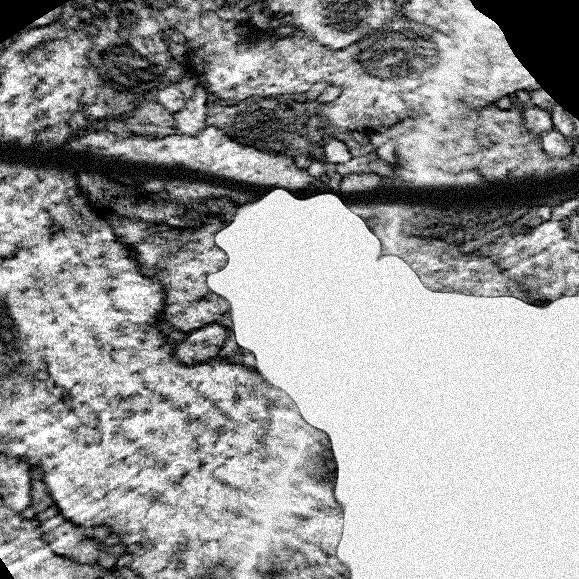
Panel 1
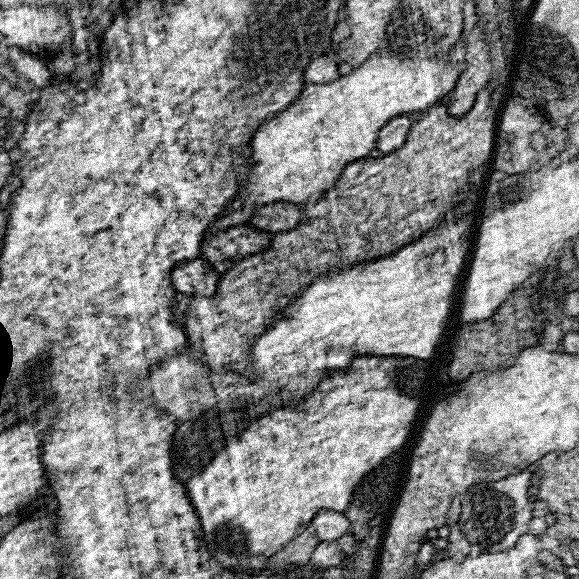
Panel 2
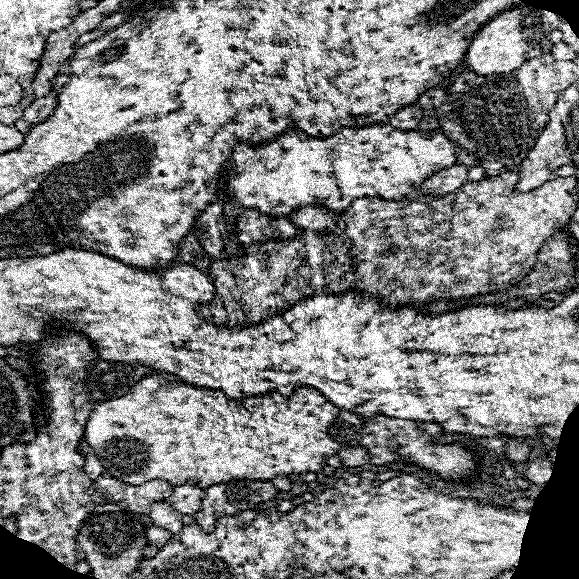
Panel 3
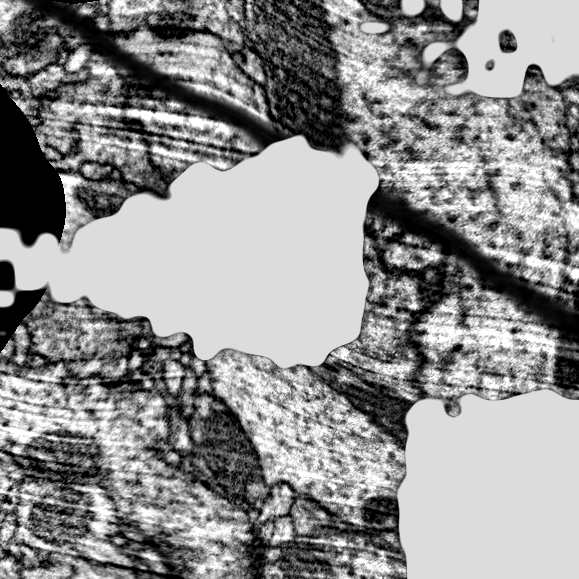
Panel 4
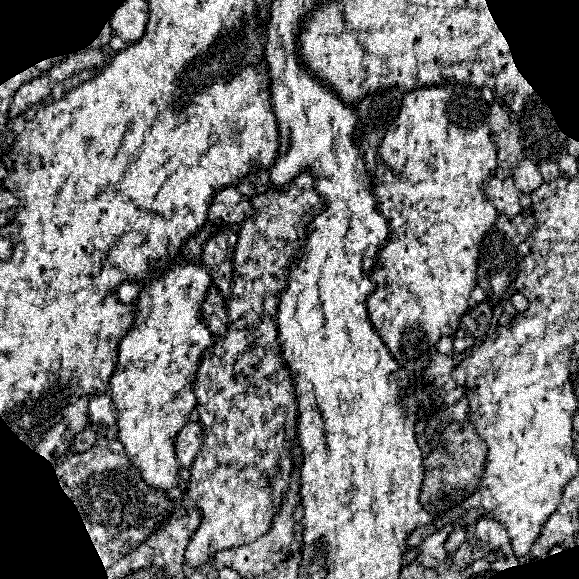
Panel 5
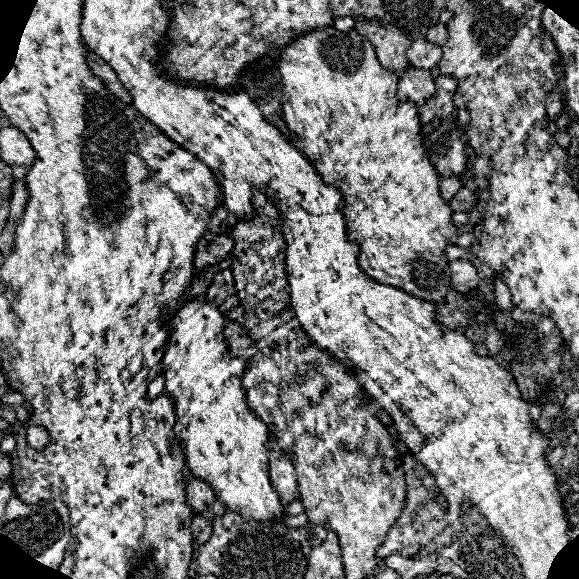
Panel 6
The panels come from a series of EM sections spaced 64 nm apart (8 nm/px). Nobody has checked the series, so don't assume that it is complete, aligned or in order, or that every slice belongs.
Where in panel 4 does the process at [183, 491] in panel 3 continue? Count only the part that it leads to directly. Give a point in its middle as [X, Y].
[281, 501]

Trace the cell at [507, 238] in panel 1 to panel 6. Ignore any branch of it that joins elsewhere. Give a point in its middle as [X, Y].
[421, 527]

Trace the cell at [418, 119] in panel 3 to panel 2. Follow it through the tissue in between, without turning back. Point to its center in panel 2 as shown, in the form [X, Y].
[321, 70]

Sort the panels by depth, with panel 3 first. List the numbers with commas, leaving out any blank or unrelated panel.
3, 6, 5, 2, 4, 1

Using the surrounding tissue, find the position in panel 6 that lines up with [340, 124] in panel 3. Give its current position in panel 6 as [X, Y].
[173, 435]

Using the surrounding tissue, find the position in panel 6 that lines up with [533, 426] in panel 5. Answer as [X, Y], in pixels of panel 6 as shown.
[576, 272]

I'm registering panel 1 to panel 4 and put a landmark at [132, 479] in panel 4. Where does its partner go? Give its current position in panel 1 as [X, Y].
[320, 68]

